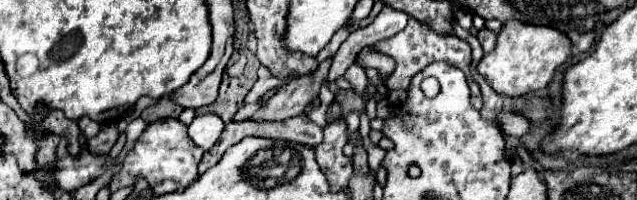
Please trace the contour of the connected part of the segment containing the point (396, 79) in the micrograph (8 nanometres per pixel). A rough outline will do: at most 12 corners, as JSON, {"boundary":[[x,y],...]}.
{"boundary":[[409,16],[405,30],[375,44],[393,56],[389,90],[407,90],[419,70],[443,60],[465,72],[471,104],[483,108],[471,46]]}

